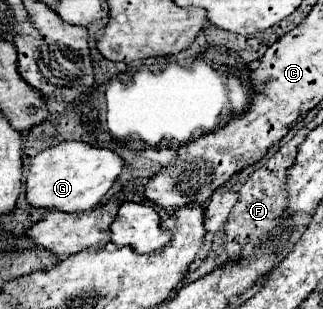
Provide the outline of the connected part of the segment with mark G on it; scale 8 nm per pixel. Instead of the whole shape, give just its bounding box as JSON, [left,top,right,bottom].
[26,142,122,212]

